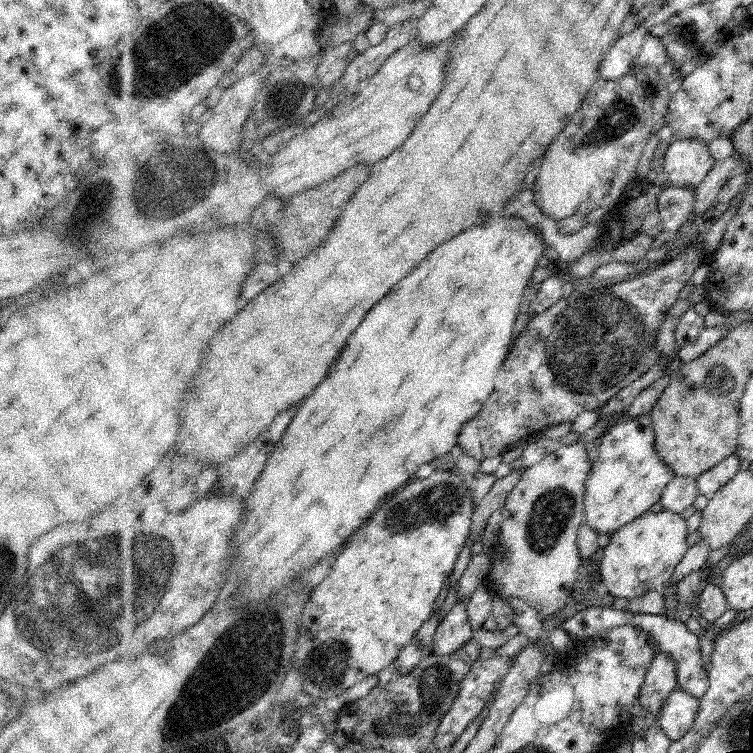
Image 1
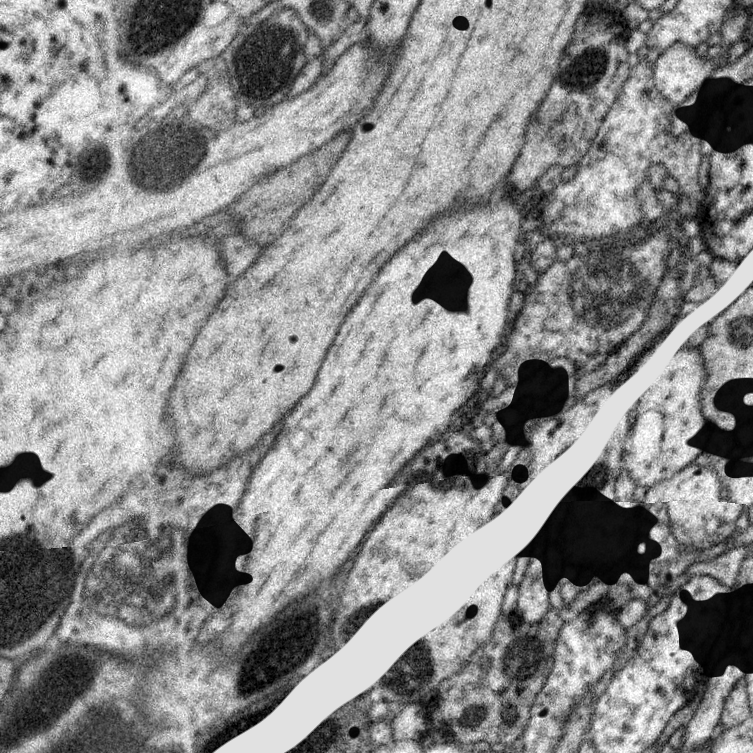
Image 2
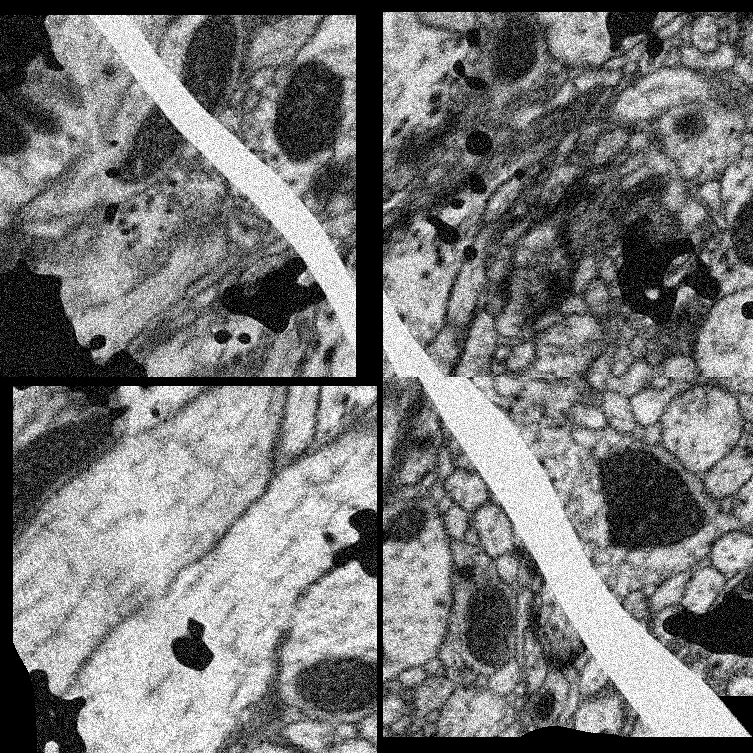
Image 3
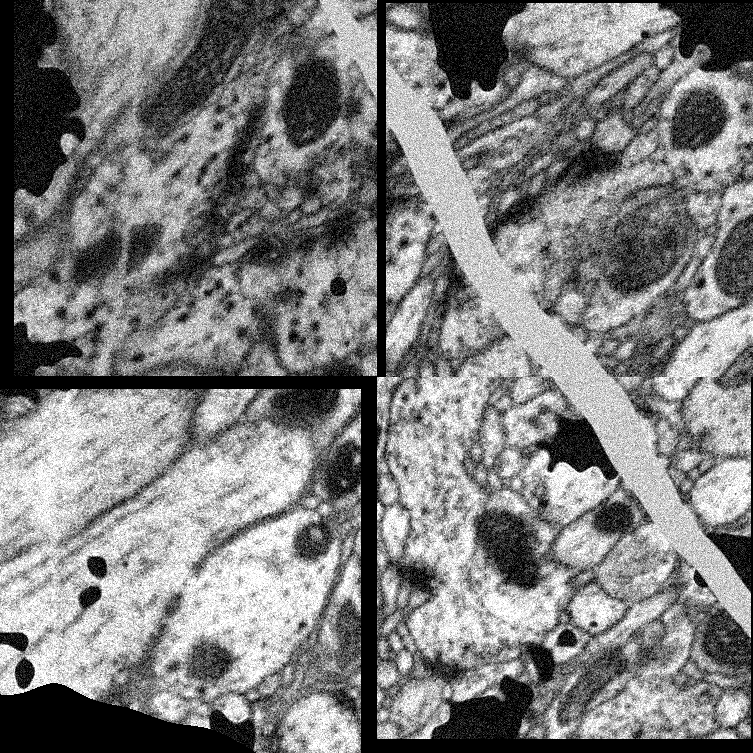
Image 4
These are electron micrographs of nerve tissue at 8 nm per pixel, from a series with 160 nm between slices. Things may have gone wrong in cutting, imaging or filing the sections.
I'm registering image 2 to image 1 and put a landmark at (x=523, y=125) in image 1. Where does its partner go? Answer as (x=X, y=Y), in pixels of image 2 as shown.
(x=507, y=69)

